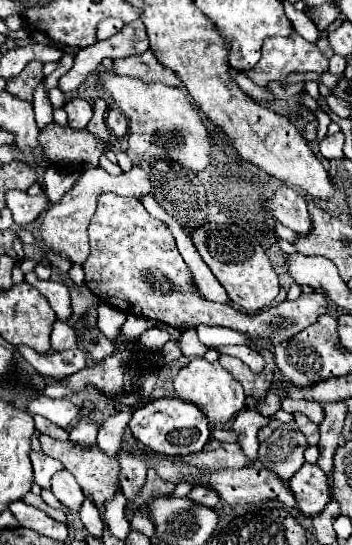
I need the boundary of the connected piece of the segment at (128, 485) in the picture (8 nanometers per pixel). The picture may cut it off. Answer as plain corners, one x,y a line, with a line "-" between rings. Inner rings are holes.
119,454
121,460
121,472
119,472
119,482
121,490
127,498
127,508
133,506
135,496
141,492
145,484
145,474
147,474
147,464
141,458
129,456
129,454

